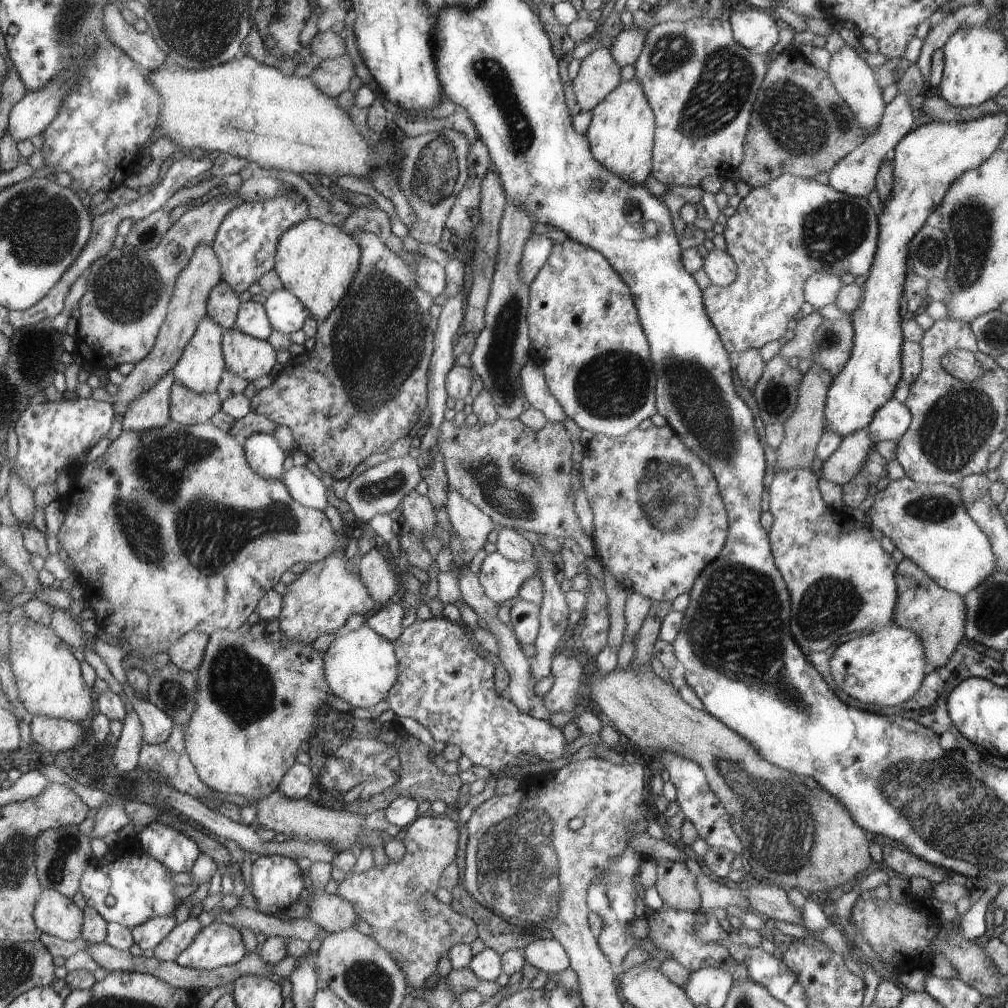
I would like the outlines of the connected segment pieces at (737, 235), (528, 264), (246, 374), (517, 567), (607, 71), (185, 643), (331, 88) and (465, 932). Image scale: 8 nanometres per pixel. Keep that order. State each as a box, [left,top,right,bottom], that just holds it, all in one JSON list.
[[703,173,878,355],[519,234,554,285],[222,329,278,383],[477,552,537,606],[572,46,621,111],[169,631,209,672],[309,54,355,98],[336,817,478,989]]

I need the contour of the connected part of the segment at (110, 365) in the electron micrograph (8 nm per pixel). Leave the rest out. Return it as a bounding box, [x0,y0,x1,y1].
[76,173,296,371]

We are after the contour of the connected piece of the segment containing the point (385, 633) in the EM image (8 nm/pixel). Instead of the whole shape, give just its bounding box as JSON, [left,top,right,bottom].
[364,601,404,641]

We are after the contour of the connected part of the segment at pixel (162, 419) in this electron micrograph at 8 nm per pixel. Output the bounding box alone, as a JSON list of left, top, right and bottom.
[122,372,176,431]

